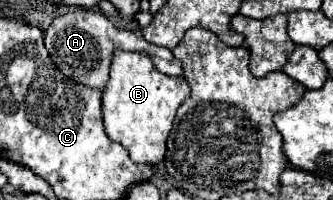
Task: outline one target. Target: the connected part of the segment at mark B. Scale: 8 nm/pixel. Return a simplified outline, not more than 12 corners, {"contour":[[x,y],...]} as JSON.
{"contour":[[115,51],[101,105],[107,137],[157,165],[181,77]]}

